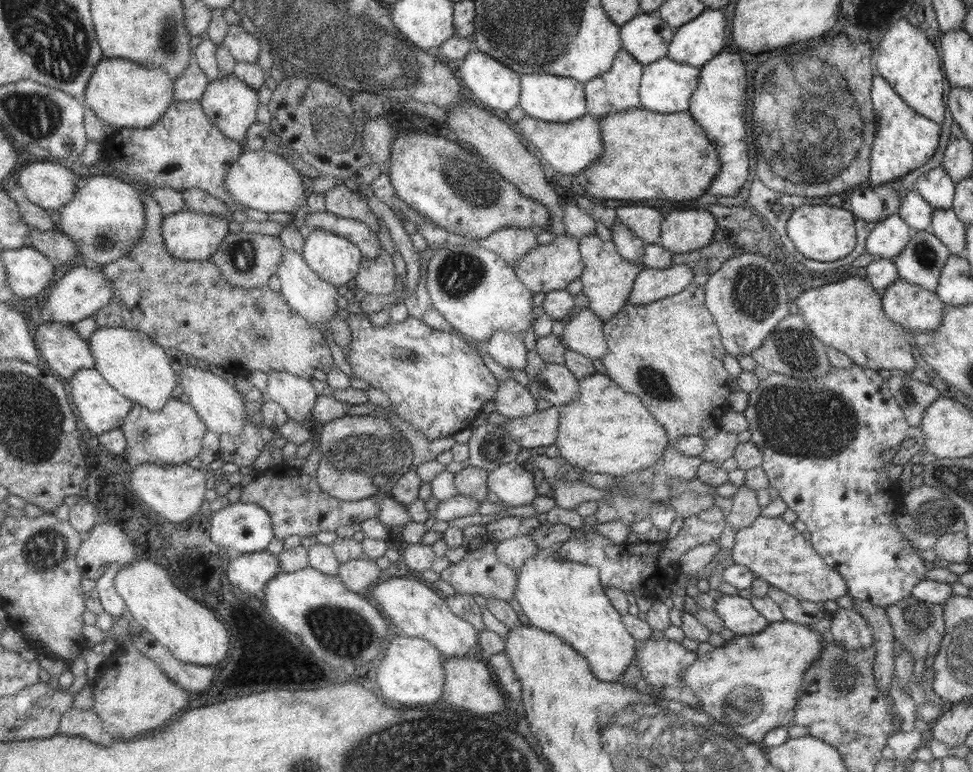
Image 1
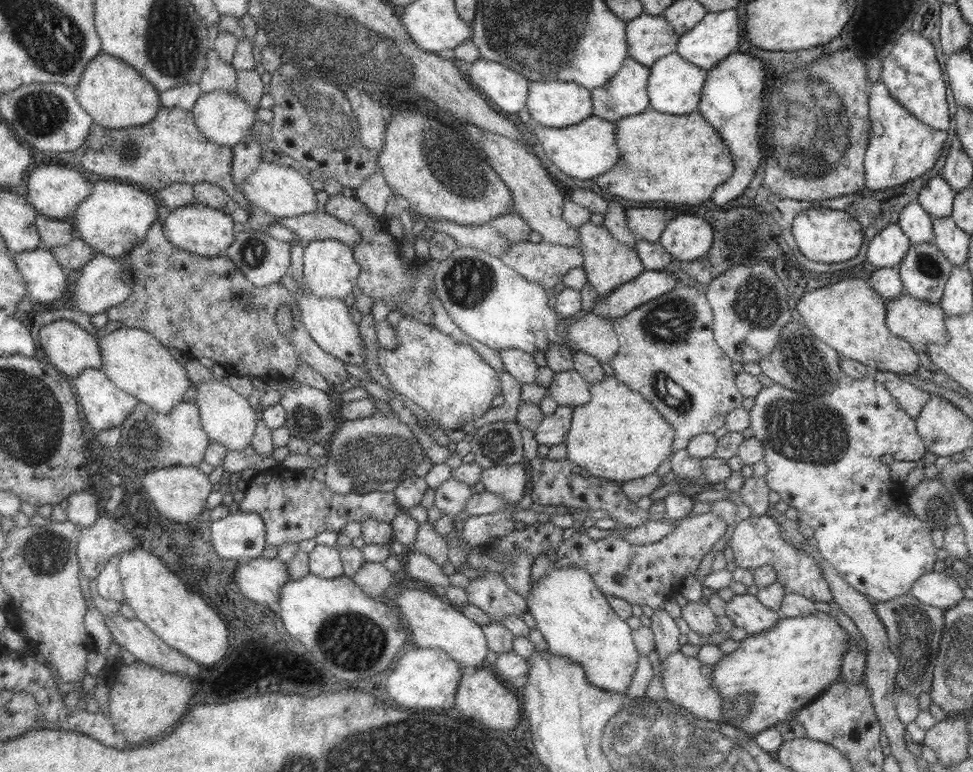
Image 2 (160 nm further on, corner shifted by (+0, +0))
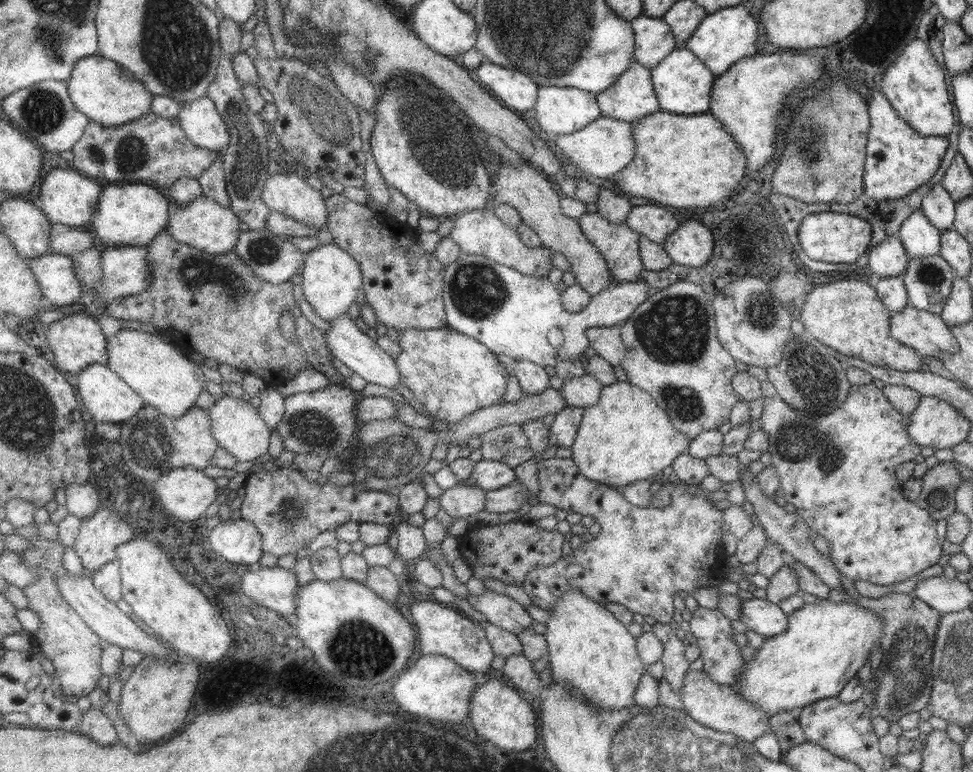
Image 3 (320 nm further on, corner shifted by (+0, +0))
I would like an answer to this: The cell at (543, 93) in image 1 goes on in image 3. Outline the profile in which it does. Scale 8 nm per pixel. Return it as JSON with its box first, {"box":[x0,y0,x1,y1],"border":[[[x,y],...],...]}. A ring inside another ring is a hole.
{"box":[534,86,600,136],"border":[[[565,86],[538,88],[534,109],[541,130],[551,136],[571,134],[600,115],[595,95]]]}

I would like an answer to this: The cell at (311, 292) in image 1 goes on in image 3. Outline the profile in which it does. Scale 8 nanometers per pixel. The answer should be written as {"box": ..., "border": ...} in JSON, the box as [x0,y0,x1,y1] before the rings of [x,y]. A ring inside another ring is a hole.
{"box":[324,313,402,389],"border":[[[347,313],[327,321],[330,322],[330,326],[326,328],[324,343],[326,348],[329,349],[330,356],[336,358],[369,384],[378,384],[391,389],[402,384],[400,372],[395,368],[393,357],[390,357],[379,348],[375,341],[367,337],[366,333],[357,329],[357,326],[353,323],[353,320],[349,319]]]}

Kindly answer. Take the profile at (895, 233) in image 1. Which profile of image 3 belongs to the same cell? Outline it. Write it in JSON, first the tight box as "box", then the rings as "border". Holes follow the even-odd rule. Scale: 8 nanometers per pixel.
{"box":[868,234,910,278],"border":[[[899,234],[890,235],[868,250],[868,267],[880,278],[902,276],[910,257],[901,245]]]}

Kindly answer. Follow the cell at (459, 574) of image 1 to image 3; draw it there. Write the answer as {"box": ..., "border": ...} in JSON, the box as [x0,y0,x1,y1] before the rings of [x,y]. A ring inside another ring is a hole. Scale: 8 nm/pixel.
{"box":[465,589,534,634],"border":[[[486,589],[479,595],[469,594],[465,598],[477,612],[486,616],[489,624],[519,634],[534,623],[529,613],[519,603],[506,595]]]}

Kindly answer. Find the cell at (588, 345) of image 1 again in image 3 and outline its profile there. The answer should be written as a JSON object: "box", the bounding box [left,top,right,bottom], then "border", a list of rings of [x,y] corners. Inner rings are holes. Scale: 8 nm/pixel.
{"box":[585,326,625,367],"border":[[[620,326],[593,327],[585,331],[589,346],[595,355],[603,358],[611,367],[621,365],[625,357],[625,346],[620,335]]]}

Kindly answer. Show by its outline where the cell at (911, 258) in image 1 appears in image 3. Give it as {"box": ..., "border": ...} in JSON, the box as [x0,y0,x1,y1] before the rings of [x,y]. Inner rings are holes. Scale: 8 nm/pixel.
{"box":[902,255,957,315],"border":[[[938,255],[913,258],[902,275],[908,305],[939,315],[957,278]]]}

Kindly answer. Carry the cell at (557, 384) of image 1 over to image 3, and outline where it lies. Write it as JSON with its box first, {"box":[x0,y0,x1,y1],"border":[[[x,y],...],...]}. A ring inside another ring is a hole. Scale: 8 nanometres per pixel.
{"box":[559,375,602,408],"border":[[[591,375],[575,376],[563,379],[559,392],[572,407],[584,408],[597,404],[602,384]]]}

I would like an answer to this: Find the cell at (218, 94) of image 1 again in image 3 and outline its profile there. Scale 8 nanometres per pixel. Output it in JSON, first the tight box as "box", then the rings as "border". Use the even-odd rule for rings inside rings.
{"box":[176,97,229,151],"border":[[[209,97],[181,105],[176,117],[181,130],[195,146],[209,151],[225,150],[229,142],[226,125]]]}

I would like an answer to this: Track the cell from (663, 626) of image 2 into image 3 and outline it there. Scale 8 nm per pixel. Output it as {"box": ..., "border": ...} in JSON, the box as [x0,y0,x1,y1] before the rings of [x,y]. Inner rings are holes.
{"box":[652,622,689,694],"border":[[[660,622],[652,624],[652,633],[662,644],[662,655],[660,656],[662,677],[669,683],[672,693],[679,694],[689,662],[683,655],[685,650],[683,642],[675,637],[673,632],[674,630],[668,624]]]}

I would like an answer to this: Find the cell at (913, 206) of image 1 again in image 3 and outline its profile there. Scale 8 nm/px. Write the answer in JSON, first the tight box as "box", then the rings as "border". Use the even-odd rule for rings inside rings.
{"box":[898,211,941,259],"border":[[[914,211],[905,219],[898,234],[901,245],[910,259],[939,253],[941,231],[929,224],[927,218],[920,211]]]}

